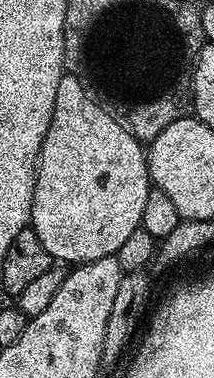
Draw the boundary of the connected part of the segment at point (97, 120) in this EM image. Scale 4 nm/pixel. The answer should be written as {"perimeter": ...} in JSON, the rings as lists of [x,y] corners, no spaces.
{"perimeter":[[[65,75],[58,83],[58,95],[54,95],[54,115],[50,119],[46,139],[40,148],[40,160],[36,163],[36,186],[32,196],[32,216],[30,218],[30,227],[38,235],[38,239],[42,239],[42,247],[46,247],[46,251],[50,251],[50,255],[57,262],[72,261],[73,266],[85,265],[87,261],[94,259],[115,257],[118,247],[122,247],[122,243],[126,243],[129,235],[134,235],[134,231],[141,228],[142,210],[146,208],[146,195],[150,188],[148,154],[145,146],[136,139],[132,130],[123,120],[122,122],[115,121],[108,114],[111,112],[92,93],[88,94],[88,92],[89,90],[76,76]]]}

